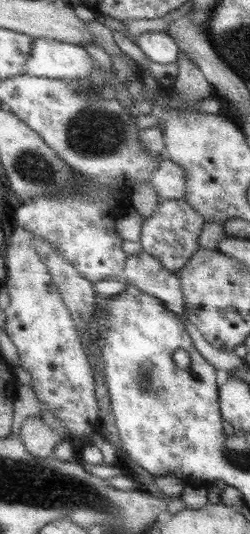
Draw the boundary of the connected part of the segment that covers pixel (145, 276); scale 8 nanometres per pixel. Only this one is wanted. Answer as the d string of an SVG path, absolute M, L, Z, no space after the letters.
M143 251L137 256L129 256L125 261L125 268L121 279L134 285L145 293L149 293L157 299L160 299L173 313L176 313L182 318L184 315L187 319L187 307L184 300L184 295L181 289L180 279L175 276L170 267L163 267L161 261Z

